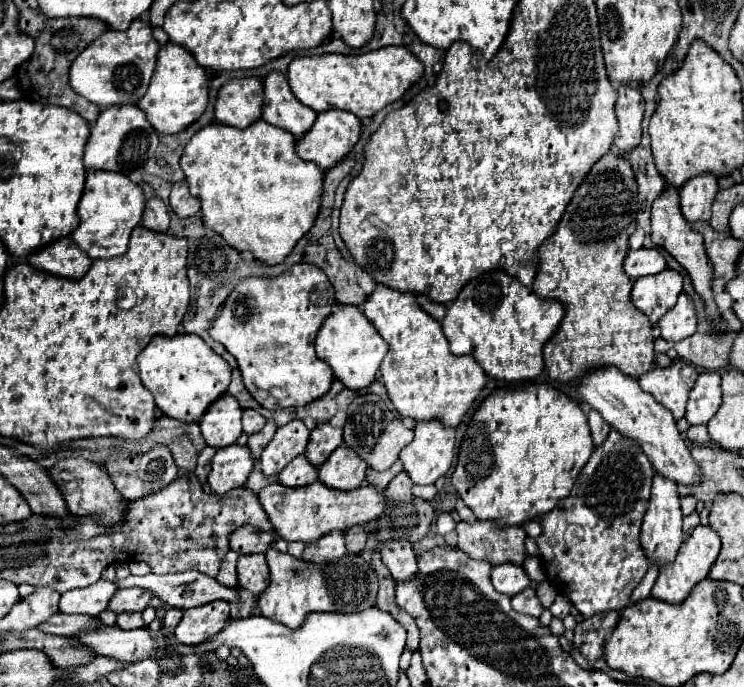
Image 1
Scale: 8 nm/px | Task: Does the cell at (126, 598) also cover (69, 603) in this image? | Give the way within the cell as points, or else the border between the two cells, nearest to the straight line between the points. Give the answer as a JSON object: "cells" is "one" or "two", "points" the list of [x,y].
{"cells":"two","points":[[107,608],[109,601],[112,599],[112,596],[115,594],[115,591],[117,591],[118,588]]}

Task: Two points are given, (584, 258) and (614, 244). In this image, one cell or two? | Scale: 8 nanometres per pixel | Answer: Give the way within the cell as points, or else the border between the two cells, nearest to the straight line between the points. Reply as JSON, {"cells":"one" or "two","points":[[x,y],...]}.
{"cells":"one","points":[[597,246]]}

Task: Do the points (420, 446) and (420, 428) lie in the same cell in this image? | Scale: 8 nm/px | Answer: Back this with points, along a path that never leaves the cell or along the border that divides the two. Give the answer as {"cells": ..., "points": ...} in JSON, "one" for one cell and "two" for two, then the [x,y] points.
{"cells":"one","points":[[422,437]]}

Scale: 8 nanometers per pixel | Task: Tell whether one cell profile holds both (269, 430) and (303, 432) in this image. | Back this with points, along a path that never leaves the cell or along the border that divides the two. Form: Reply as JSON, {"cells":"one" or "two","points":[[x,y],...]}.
{"cells":"two","points":[[260,470],[259,461],[261,453],[271,442],[278,428]]}

